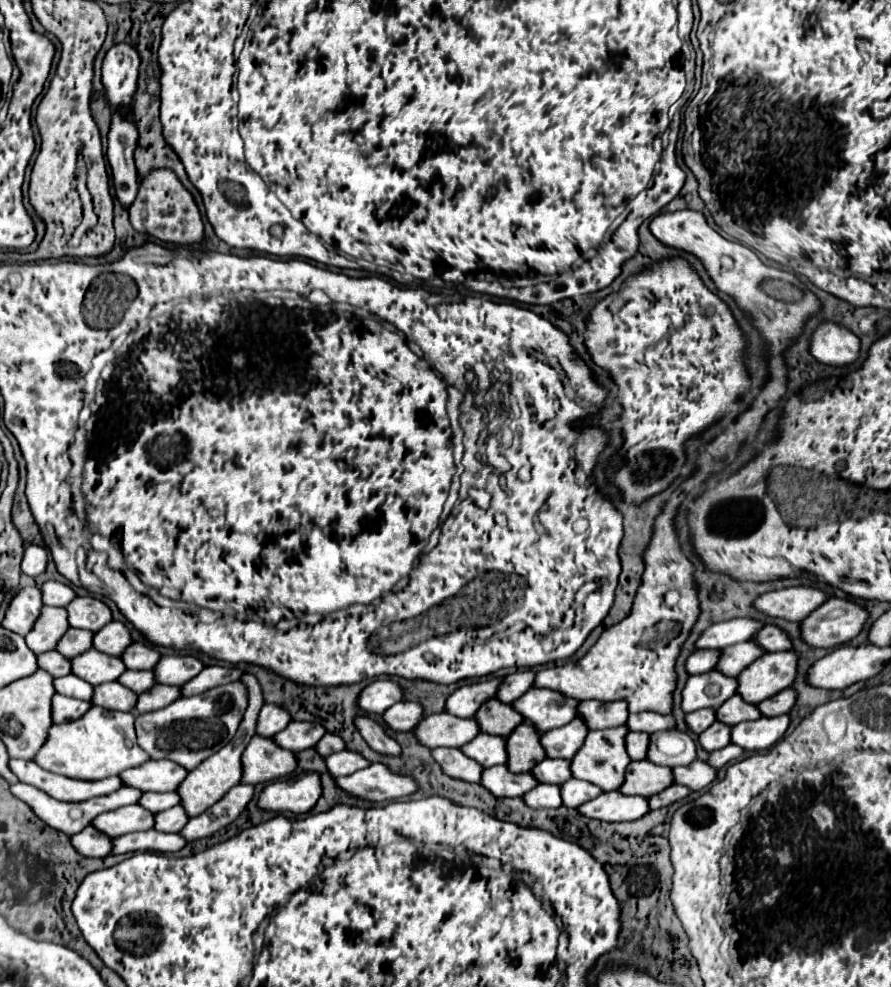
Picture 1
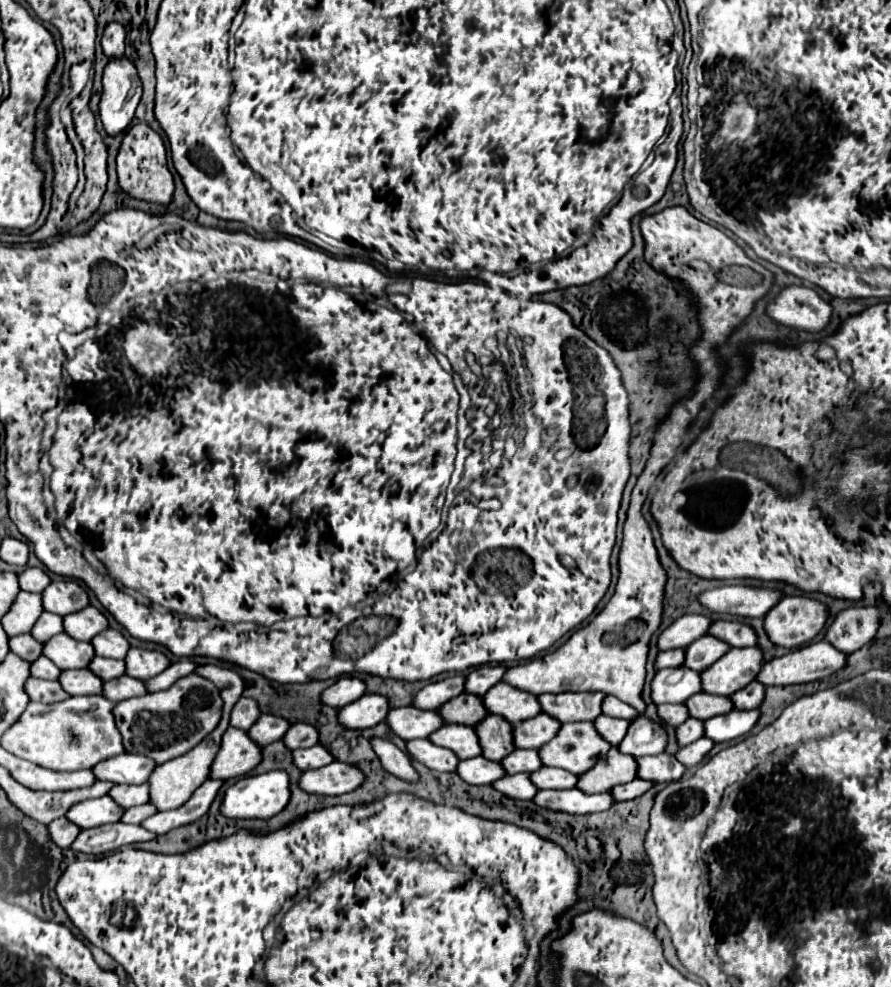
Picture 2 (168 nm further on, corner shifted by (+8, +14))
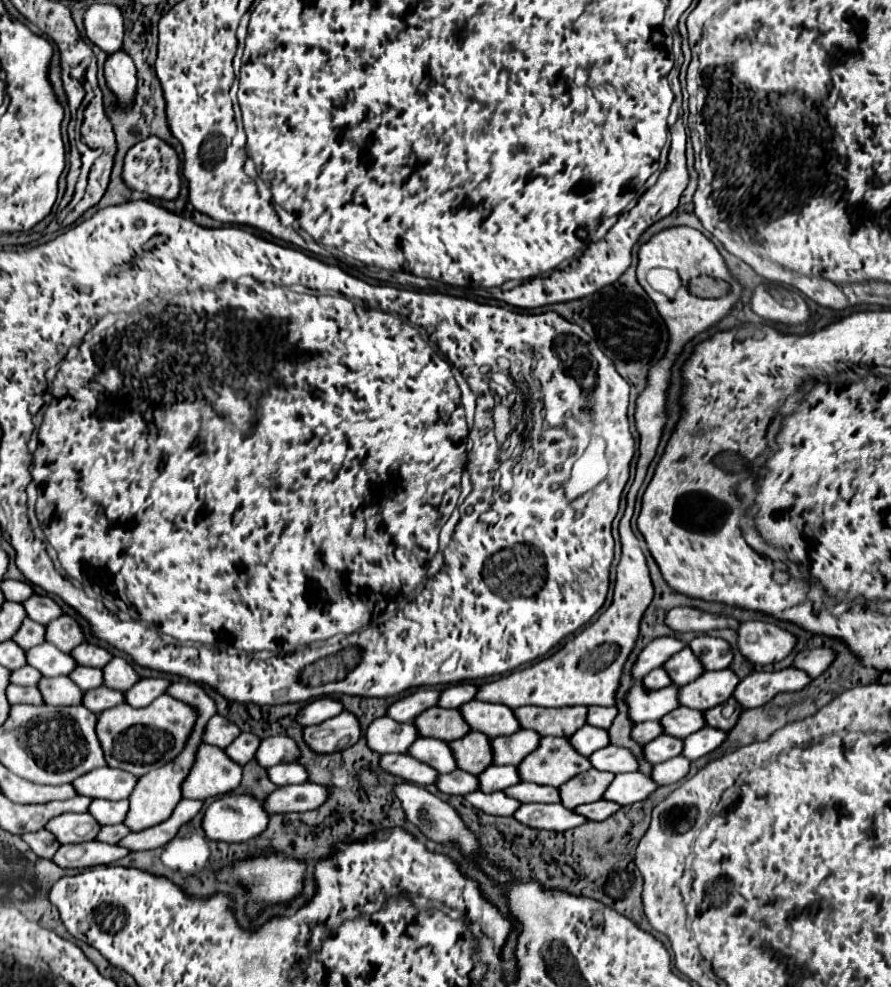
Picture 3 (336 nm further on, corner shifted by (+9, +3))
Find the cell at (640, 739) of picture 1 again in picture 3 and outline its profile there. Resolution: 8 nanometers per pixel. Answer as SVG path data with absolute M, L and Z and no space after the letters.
M591 725L579 729L575 733L575 737L571 737L571 745L581 753L581 755L591 755L597 749L603 749L605 745L609 745L609 733L605 729L595 729Z

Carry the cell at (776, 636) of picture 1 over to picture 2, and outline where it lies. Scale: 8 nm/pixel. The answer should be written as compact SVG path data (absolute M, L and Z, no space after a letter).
M716 620L710 624L708 634L714 638L720 638L732 648L746 648L756 644L756 634L750 626L742 622L726 622L726 620Z

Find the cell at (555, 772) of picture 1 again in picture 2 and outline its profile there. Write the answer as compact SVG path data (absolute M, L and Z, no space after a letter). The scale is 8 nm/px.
M514 750L506 758L500 760L506 774L518 774L518 772L534 772L540 768L540 758L536 758L536 750Z

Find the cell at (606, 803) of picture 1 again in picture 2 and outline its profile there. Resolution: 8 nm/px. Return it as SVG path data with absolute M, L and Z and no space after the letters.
M576 788L570 790L538 790L532 802L540 808L554 810L554 812L566 812L566 814L592 814L592 812L604 812L614 804L614 798L604 794L582 794Z

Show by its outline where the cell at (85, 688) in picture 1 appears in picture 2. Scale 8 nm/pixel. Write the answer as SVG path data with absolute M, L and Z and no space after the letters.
M36 658L30 664L30 676L44 678L44 680L56 680L56 674L60 674L60 668L56 668L48 658Z

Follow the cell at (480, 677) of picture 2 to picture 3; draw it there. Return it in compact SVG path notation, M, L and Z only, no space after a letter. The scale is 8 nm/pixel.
M459 683L459 685L455 685L455 687L447 687L443 693L441 693L441 697L439 697L439 707L461 707L461 705L465 705L467 701L471 701L473 697L475 697L475 693L477 693L477 685L473 685L473 683Z

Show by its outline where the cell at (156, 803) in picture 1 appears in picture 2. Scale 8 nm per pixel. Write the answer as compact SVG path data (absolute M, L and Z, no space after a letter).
M148 784L140 786L112 786L108 796L124 810L148 802Z

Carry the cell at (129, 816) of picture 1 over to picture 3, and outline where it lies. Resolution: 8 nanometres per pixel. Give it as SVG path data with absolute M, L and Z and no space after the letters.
M63 813L47 823L45 829L55 833L55 837L65 843L91 841L99 833L99 823L89 817L89 813Z

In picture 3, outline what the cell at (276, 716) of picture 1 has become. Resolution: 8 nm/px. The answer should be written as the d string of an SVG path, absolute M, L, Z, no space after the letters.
M215 715L207 723L203 741L217 745L217 747L227 747L227 745L231 745L231 741L235 741L235 737L239 737L239 733L241 733L241 729L235 723L231 723L223 715Z

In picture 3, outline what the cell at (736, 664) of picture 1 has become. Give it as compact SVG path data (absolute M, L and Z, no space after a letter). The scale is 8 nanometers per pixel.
M689 647L675 653L663 667L667 669L671 681L677 685L687 685L687 683L695 681L695 677L705 673L703 663L699 661L699 657L695 657L695 653L691 653Z

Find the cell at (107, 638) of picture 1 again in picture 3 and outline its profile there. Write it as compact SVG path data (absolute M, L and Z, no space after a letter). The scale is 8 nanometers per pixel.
M61 615L59 619L55 619L47 625L47 637L45 639L49 643L53 643L55 647L59 647L63 653L71 653L71 649L81 645L85 637L83 637L81 625L73 617Z

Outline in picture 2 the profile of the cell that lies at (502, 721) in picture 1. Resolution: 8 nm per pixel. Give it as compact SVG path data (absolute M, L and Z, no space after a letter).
M460 694L436 710L446 724L464 724L476 726L476 722L460 722L460 720L482 720L488 712L482 706L482 698L474 694Z

